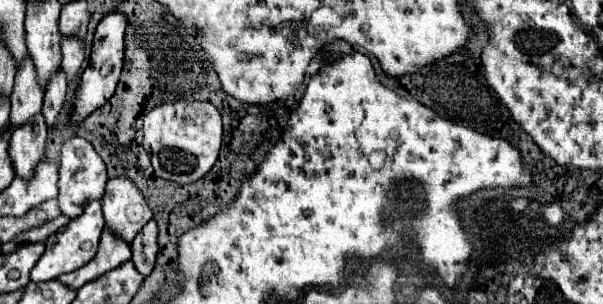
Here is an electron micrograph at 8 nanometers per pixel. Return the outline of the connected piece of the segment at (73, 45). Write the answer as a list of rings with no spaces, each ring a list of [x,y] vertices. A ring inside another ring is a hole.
[[[68,37],[62,39],[62,65],[60,71],[66,73],[66,79],[72,81],[84,61],[84,41],[76,39],[76,37]]]

